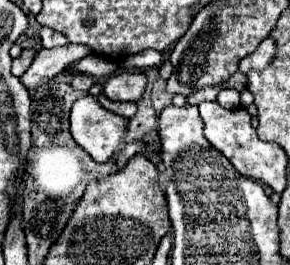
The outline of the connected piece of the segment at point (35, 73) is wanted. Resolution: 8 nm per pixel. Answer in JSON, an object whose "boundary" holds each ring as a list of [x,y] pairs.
{"boundary":[[[68,44],[68,46],[62,46],[62,48],[40,50],[36,54],[32,66],[28,68],[28,72],[24,72],[20,76],[20,82],[28,90],[34,90],[42,82],[42,78],[56,76],[58,72],[68,68],[74,60],[80,60],[80,58],[84,58],[88,54],[94,54],[94,50],[84,46],[84,44]]]}

